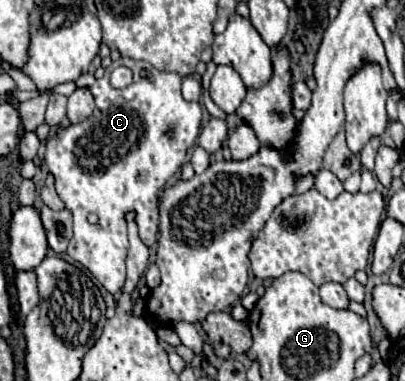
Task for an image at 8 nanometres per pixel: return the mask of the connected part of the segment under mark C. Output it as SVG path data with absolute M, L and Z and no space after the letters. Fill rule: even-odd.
M121 58L113 62L105 76L99 78L93 86L95 106L93 114L79 124L71 124L67 128L57 128L47 138L45 150L45 164L49 172L55 176L55 188L59 198L65 202L65 208L73 214L73 238L69 242L67 254L85 266L103 286L107 292L115 294L125 282L125 254L127 254L127 222L125 212L137 212L137 226L139 236L145 246L153 246L157 242L157 196L165 188L167 180L183 166L187 150L195 144L195 138L201 128L201 106L199 102L187 102L181 96L181 76L175 72L161 72L153 68L149 62ZM117 66L127 66L133 70L133 82L123 88L115 90L109 84L109 74ZM171 128L175 134L169 138L165 132ZM97 214L99 222L89 224L87 216Z

